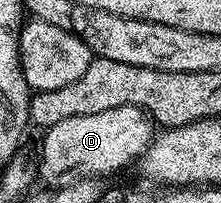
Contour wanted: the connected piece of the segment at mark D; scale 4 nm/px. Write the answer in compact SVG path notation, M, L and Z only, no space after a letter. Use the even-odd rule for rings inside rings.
M121 105L120 107L112 107L110 111L99 111L96 115L72 115L72 119L60 119L60 123L49 126L45 130L46 138L43 139L42 145L40 144L40 173L43 178L45 177L66 177L69 173L82 173L78 175L90 175L86 173L112 173L116 169L122 168L128 164L130 160L139 158L150 146L150 142L156 133L156 125L146 110L141 109L136 105Z

